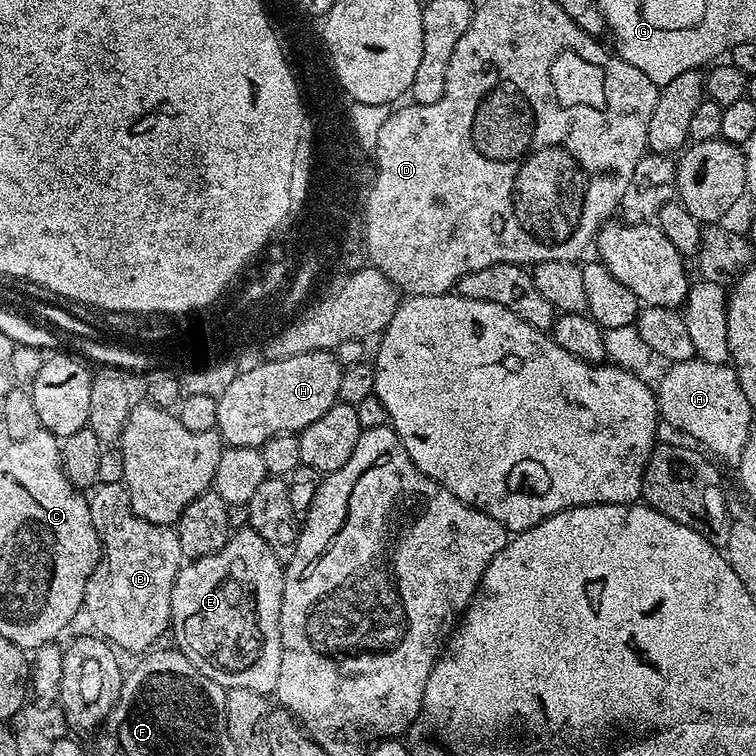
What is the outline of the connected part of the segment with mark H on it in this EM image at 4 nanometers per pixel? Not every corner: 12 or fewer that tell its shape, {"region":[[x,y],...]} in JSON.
{"region":[[331,351],[238,372],[217,399],[234,448],[299,434],[340,399]]}

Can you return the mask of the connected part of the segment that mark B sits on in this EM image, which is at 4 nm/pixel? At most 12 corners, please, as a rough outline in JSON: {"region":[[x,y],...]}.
{"region":[[123,483],[88,505],[100,565],[83,615],[147,653],[172,623],[175,527],[134,514]]}

